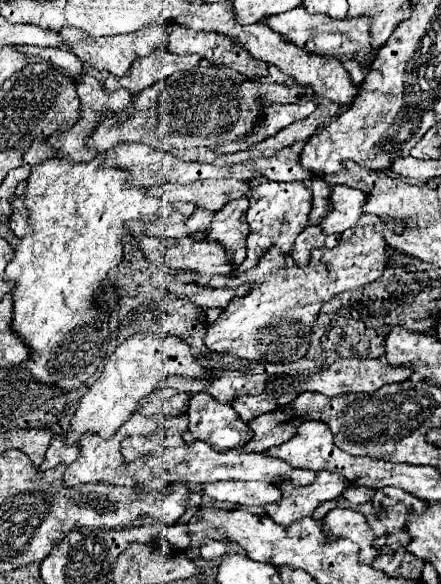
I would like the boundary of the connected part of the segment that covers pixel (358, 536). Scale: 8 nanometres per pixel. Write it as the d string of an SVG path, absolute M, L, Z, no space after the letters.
M334 509L324 519L324 533L330 539L350 539L360 547L360 561L372 563L380 551L374 547L374 531L368 527L366 517L354 509Z

